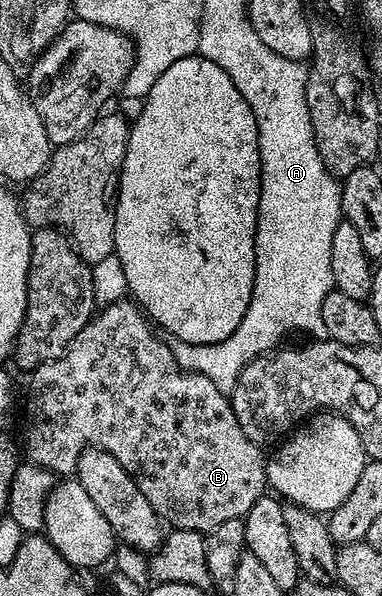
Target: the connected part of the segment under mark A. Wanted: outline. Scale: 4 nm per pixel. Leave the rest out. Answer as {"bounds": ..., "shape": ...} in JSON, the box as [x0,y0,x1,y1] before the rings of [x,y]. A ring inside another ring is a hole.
{"bounds":[171,40,343,392],"shape":[[[261,40],[203,42],[201,50],[207,50],[207,54],[211,54],[209,60],[213,60],[217,68],[225,68],[225,72],[229,72],[229,80],[237,84],[237,92],[245,96],[245,104],[253,108],[253,120],[257,120],[261,188],[255,229],[255,279],[249,308],[245,308],[245,317],[241,319],[241,324],[237,324],[233,336],[217,344],[175,342],[171,351],[183,370],[209,376],[209,380],[213,380],[217,388],[230,392],[237,384],[243,369],[259,355],[274,351],[282,343],[279,341],[286,336],[287,330],[299,330],[302,326],[322,327],[321,304],[328,292],[335,289],[331,255],[333,232],[337,232],[343,218],[341,182],[336,175],[327,171],[313,140],[313,124],[309,120],[309,108],[305,104],[307,66],[302,61],[286,59],[285,56],[273,52]]]}

